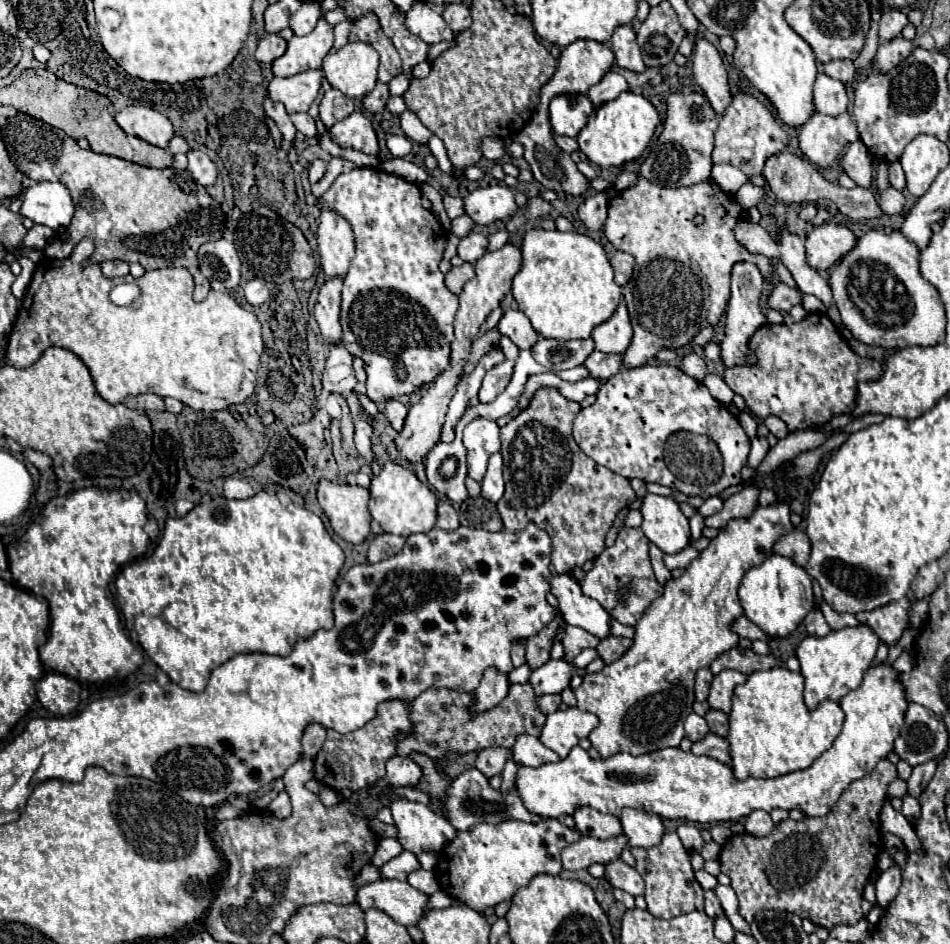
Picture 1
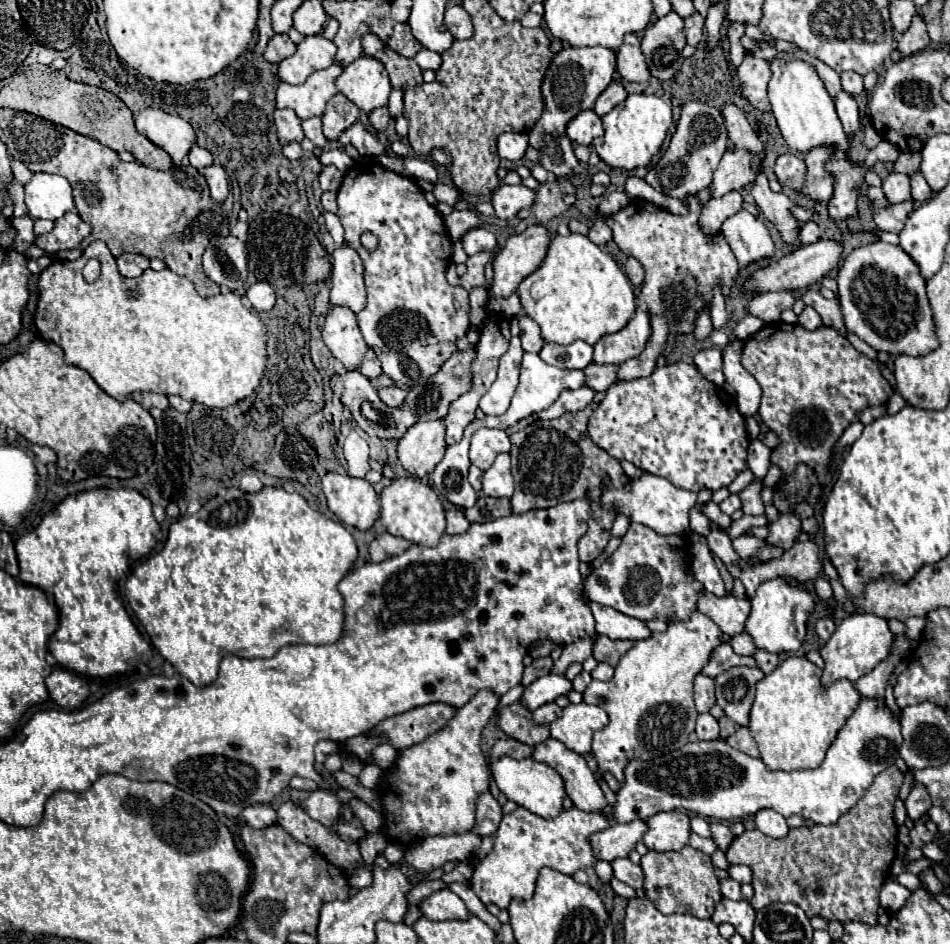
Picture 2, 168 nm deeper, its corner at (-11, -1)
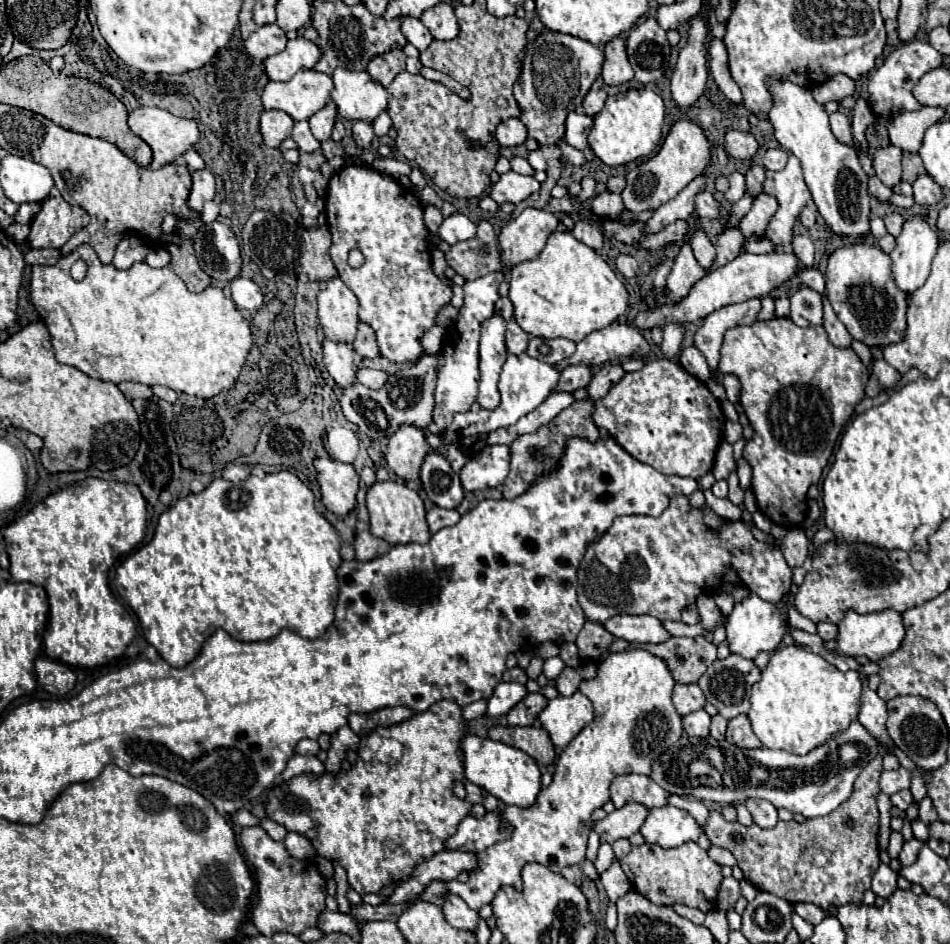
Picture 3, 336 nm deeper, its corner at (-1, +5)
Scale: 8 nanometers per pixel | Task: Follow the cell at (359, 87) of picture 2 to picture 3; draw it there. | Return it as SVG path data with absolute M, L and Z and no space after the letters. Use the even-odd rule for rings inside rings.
M336 68L334 90L330 98L338 106L338 114L348 120L374 120L382 110L388 108L386 88L370 78L366 70L344 70Z

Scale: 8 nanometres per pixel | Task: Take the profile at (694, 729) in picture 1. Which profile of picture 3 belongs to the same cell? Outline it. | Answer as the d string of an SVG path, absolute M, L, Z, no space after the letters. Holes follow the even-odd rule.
M696 710L696 712L688 714L688 716L684 716L682 722L684 722L686 734L690 734L690 736L700 736L700 738L708 736L710 716L708 716L706 710Z

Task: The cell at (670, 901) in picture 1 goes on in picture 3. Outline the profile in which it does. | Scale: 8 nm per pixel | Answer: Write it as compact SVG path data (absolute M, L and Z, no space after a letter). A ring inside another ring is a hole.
M686 842L670 850L654 844L632 846L632 850L620 860L620 866L634 890L644 894L652 904L684 904L702 912L710 912L716 908L716 894L722 882L720 866L710 860L706 850L702 850L696 842Z

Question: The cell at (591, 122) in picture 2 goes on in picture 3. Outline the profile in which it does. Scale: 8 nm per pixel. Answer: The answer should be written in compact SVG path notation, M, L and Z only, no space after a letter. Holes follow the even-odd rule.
M570 112L568 118L566 118L566 134L564 134L564 140L578 148L578 150L584 150L588 146L588 132L592 130L594 122L588 114L584 112Z

